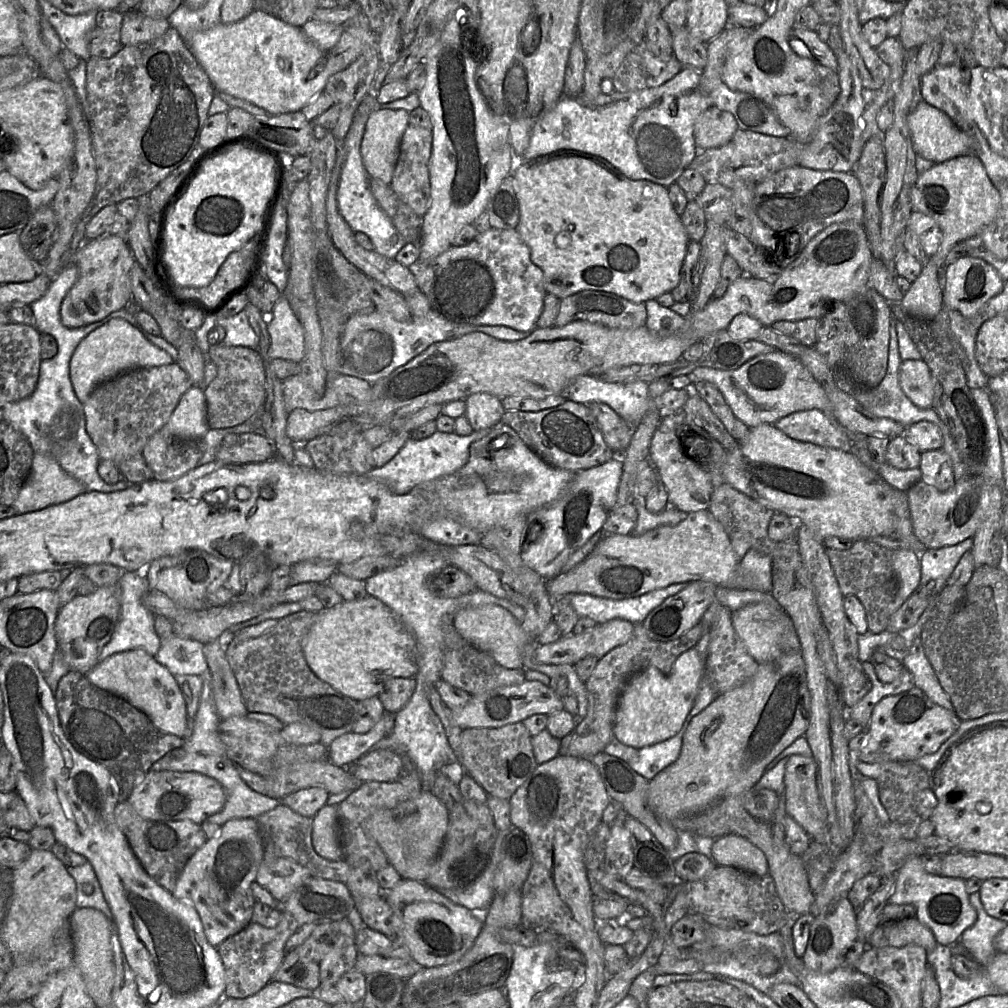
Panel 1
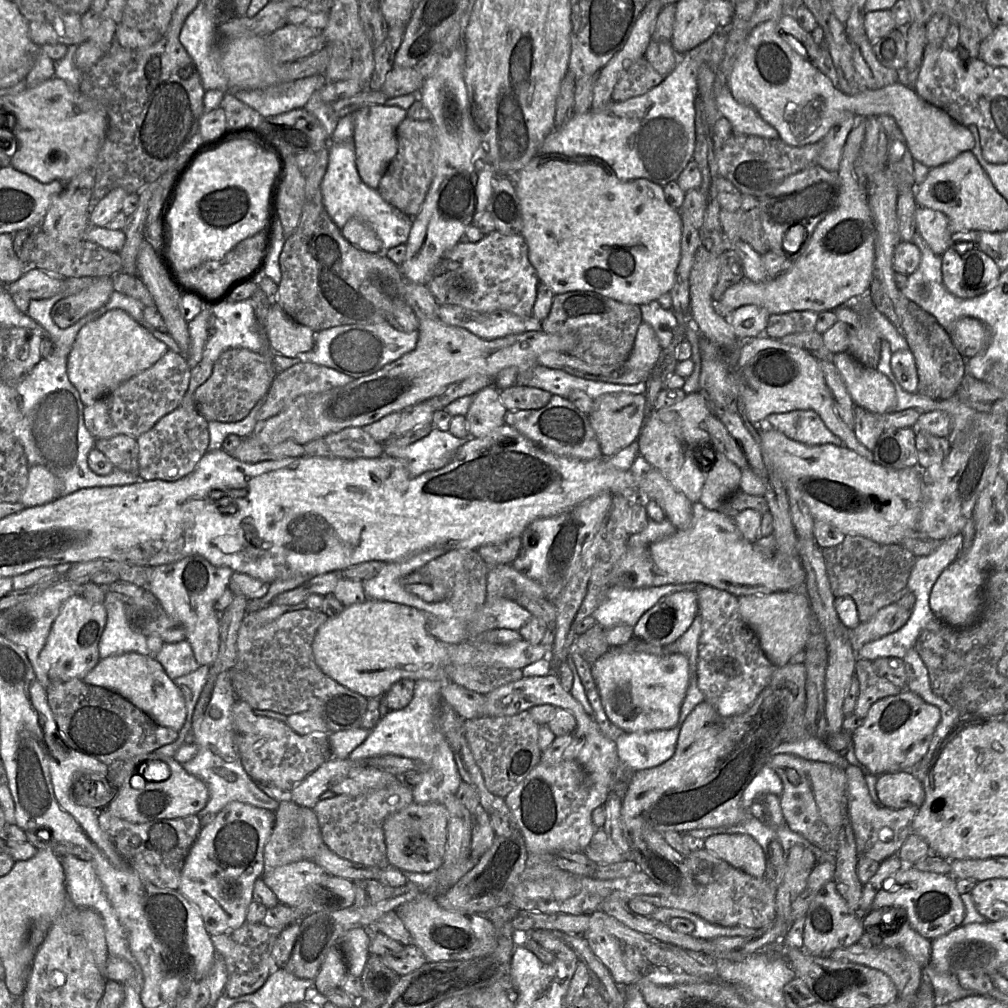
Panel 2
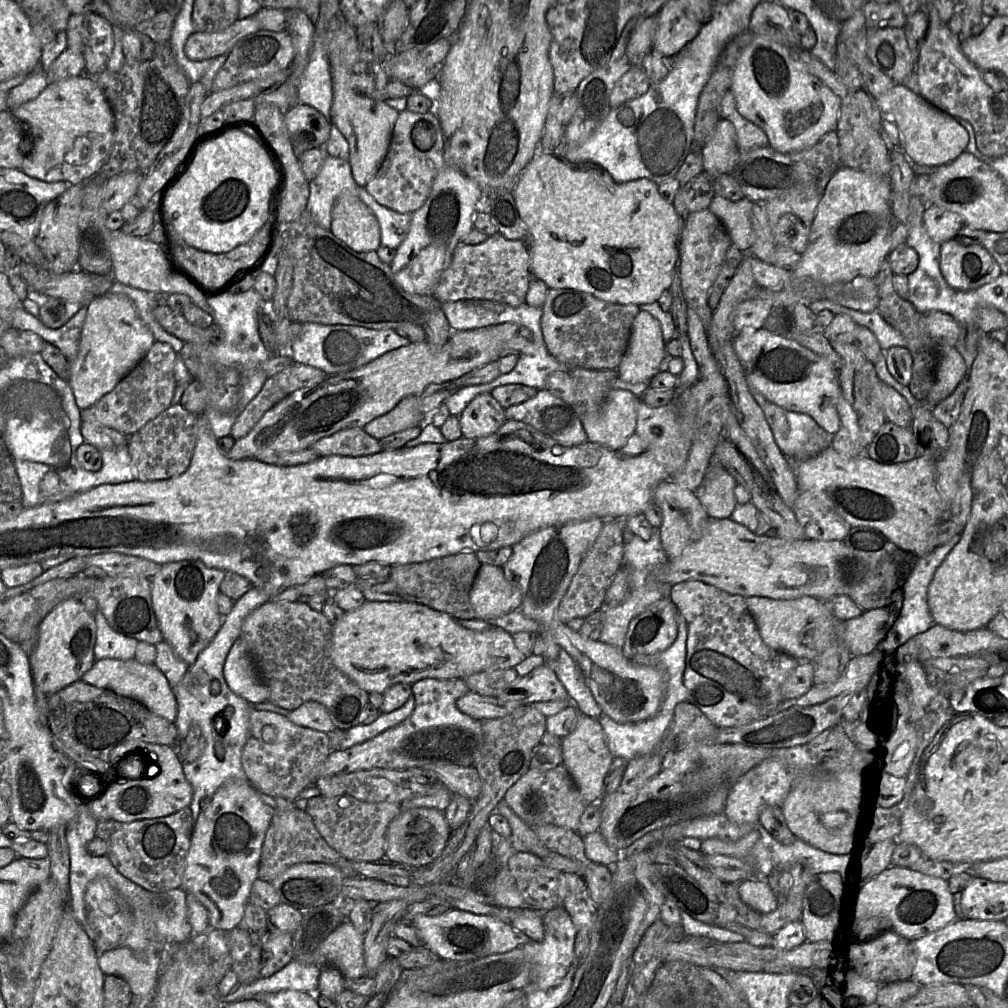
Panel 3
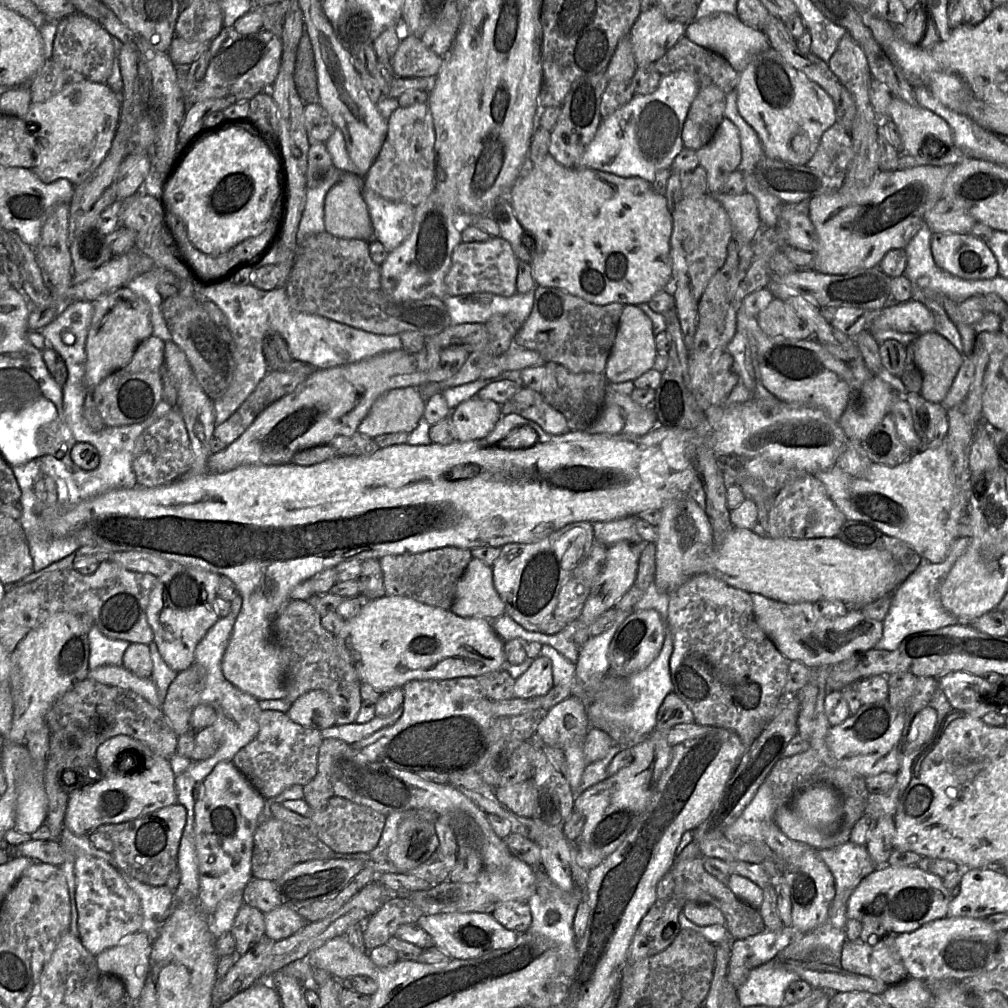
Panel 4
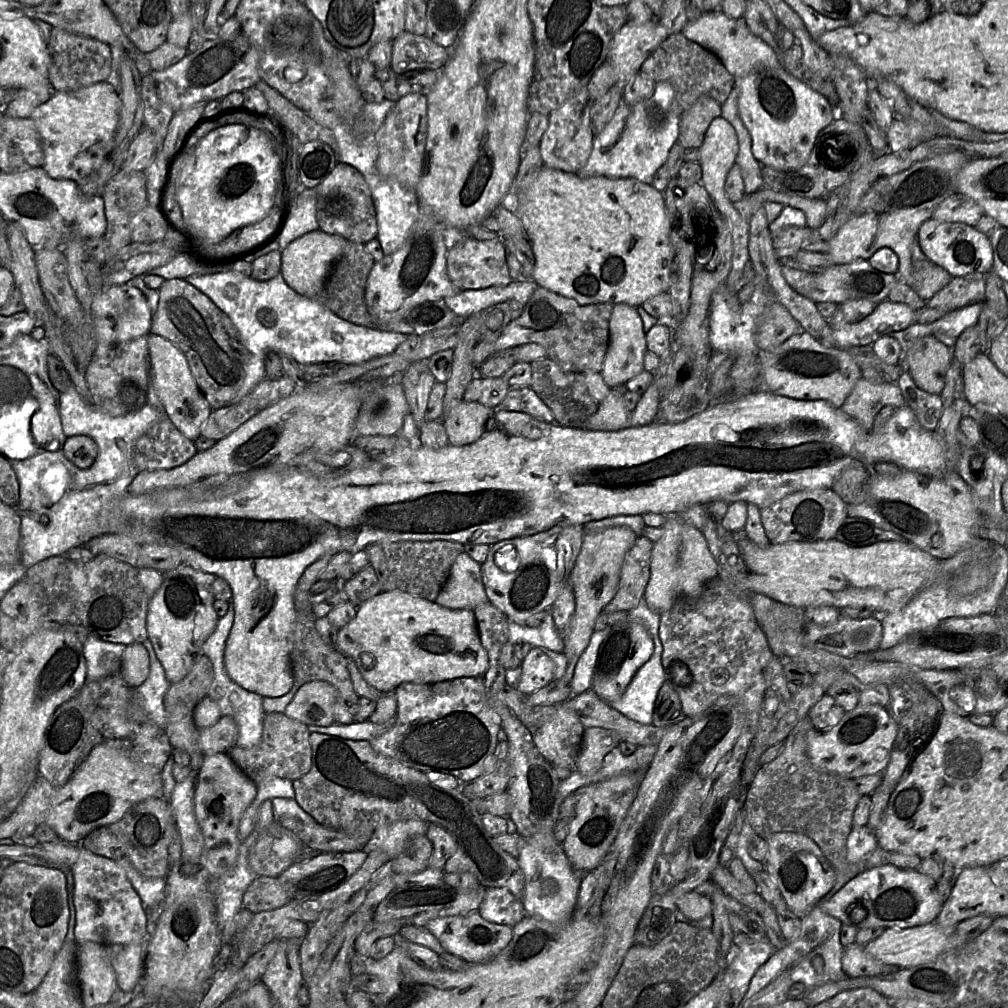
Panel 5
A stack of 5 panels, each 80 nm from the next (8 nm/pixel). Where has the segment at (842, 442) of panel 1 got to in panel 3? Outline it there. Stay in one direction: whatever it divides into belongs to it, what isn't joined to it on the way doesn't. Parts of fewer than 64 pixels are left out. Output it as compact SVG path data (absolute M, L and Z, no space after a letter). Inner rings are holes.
M751 388L750 392L761 407L774 439L786 457L807 458L832 446L833 435L826 432L811 416L782 408Z

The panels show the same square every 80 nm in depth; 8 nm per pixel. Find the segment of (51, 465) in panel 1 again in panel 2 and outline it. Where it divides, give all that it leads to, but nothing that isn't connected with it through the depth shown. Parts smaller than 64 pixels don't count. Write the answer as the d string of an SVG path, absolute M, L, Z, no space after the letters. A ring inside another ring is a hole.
M32 465L28 470L28 481L19 502L25 508L40 506L59 498L59 481L43 465Z

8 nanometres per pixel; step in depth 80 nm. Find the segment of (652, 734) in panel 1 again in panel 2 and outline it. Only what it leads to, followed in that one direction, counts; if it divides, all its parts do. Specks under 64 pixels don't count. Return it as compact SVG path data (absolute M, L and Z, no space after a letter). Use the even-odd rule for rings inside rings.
M611 647L591 664L591 675L608 720L623 732L649 732L674 728L691 679L684 654L657 656Z

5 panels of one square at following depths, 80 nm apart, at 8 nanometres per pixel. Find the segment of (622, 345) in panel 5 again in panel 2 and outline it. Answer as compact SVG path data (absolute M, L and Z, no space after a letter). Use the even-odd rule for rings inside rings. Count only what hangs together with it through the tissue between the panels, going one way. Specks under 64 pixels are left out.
M642 321L639 325L633 349L627 358L627 363L635 369L653 369L662 353L653 328Z

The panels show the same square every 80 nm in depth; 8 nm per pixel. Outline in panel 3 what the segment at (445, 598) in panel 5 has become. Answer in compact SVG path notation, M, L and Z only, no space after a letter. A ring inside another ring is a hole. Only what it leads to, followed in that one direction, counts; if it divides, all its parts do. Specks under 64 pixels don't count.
M481 564L470 591L470 603L475 613L474 619L490 620L503 616L519 609L521 602L522 595L519 588L505 577L501 566Z

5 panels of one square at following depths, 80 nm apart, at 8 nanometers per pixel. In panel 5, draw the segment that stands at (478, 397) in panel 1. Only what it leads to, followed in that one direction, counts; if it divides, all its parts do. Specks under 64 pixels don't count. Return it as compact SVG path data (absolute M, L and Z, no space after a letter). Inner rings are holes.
M461 401L442 419L449 444L463 446L477 441L488 429L494 409L479 402Z

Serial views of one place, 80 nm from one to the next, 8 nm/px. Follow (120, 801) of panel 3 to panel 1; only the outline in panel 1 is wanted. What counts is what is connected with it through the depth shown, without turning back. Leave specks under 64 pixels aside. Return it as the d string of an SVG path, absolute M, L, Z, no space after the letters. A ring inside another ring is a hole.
M151 770L142 784L132 789L126 802L146 819L189 820L201 824L223 808L226 793L217 780L197 772Z

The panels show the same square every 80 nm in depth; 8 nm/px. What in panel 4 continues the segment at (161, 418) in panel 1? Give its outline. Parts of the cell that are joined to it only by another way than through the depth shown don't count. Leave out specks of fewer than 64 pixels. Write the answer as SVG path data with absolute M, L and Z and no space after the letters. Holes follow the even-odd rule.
M151 335L136 348L131 361L91 390L94 404L106 426L126 426L148 419L163 398L165 341Z

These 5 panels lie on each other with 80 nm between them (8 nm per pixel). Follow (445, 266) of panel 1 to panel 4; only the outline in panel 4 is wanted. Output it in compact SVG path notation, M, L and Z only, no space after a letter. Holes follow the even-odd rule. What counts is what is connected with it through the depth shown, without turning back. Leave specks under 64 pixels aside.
M500 236L487 241L461 241L453 251L451 266L445 277L447 296L488 292L509 297L517 293L519 259L510 243Z

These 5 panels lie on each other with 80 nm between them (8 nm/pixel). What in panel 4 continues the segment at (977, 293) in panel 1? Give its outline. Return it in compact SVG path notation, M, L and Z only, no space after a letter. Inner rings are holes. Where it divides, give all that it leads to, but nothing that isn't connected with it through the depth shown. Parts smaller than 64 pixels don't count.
M933 233L931 252L937 266L952 276L964 280L998 276L998 263L987 243L969 233Z

